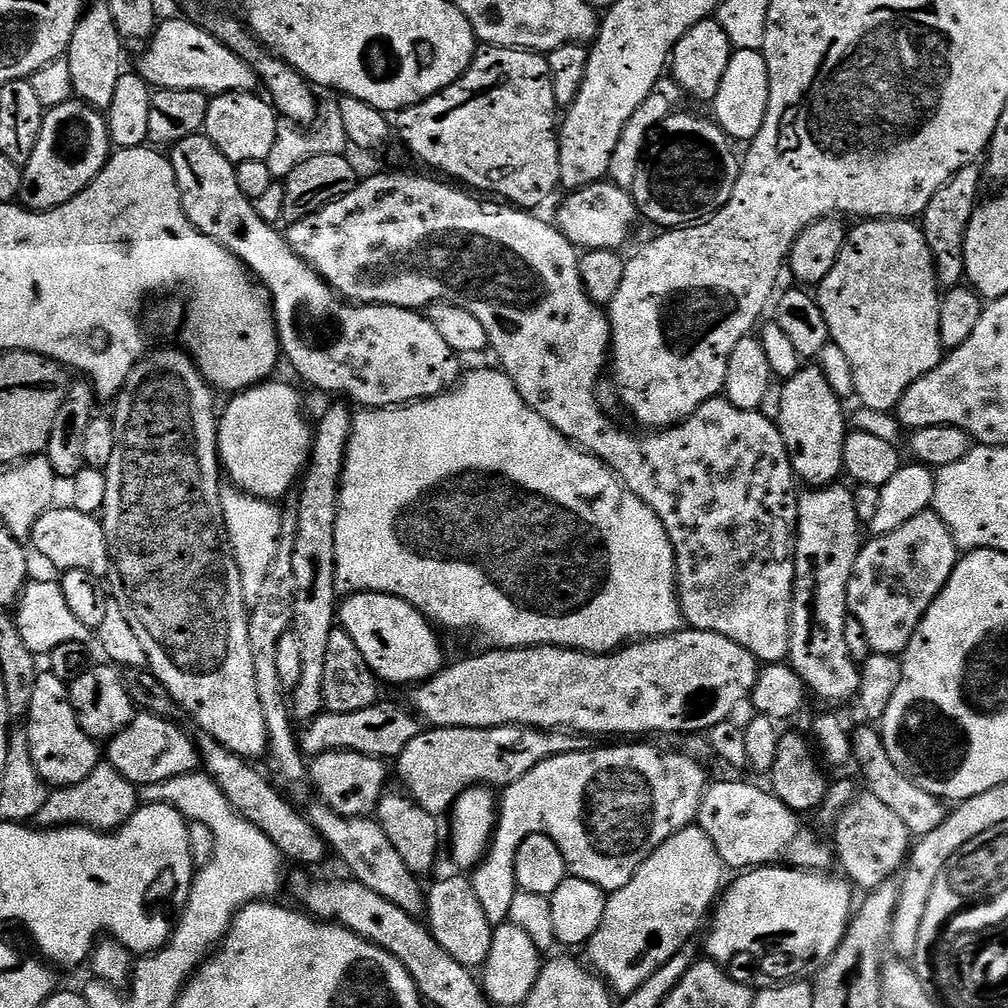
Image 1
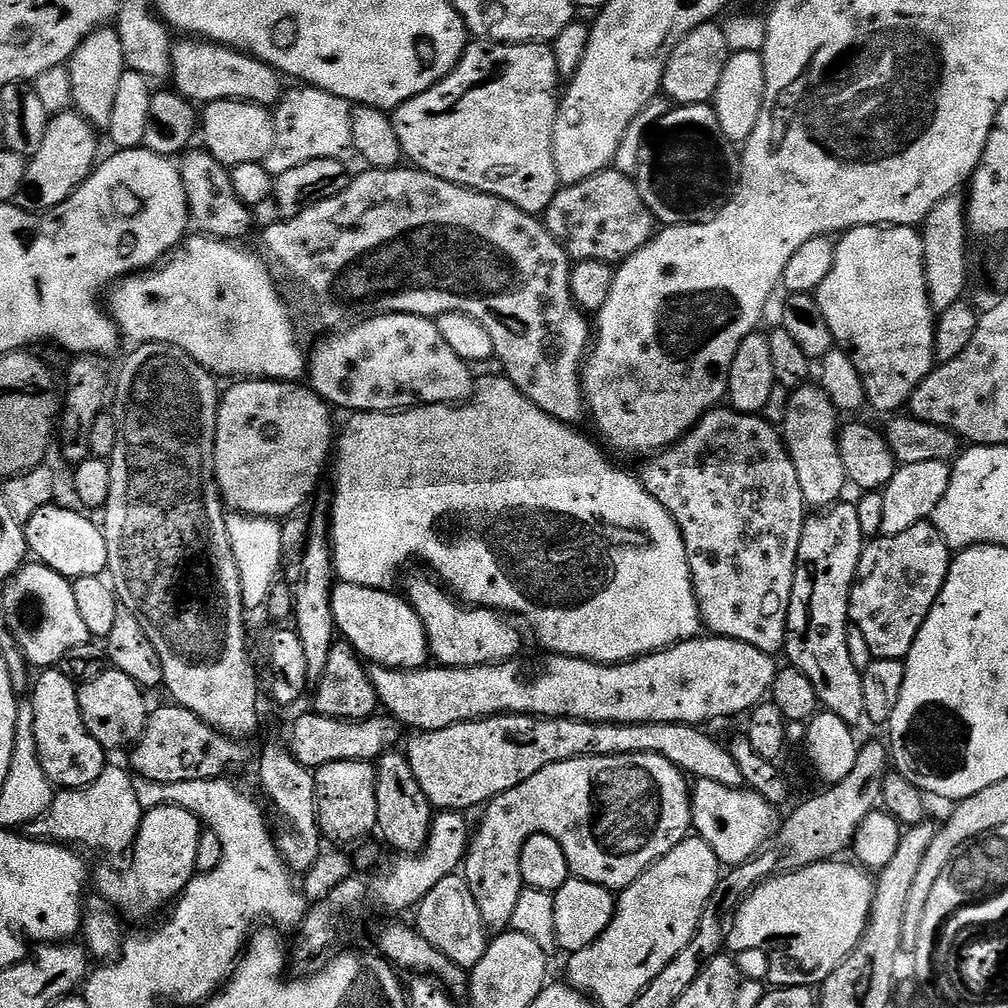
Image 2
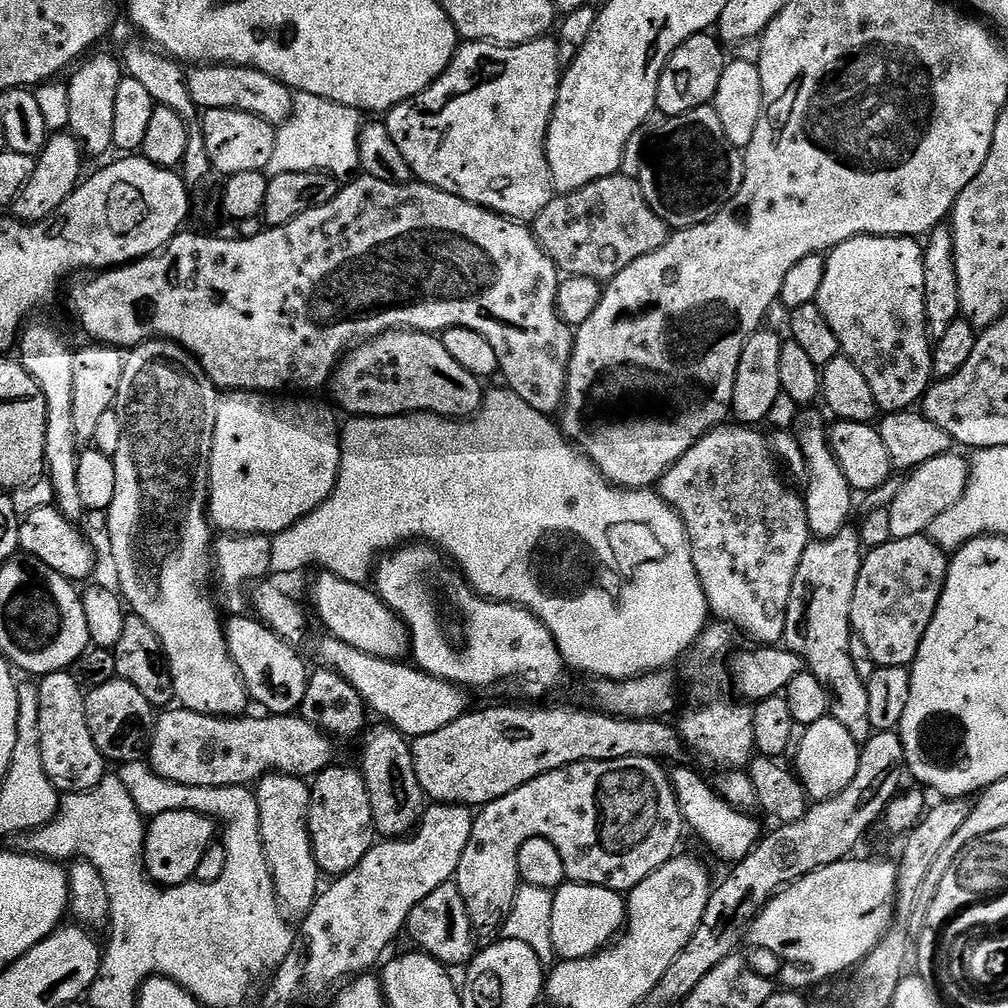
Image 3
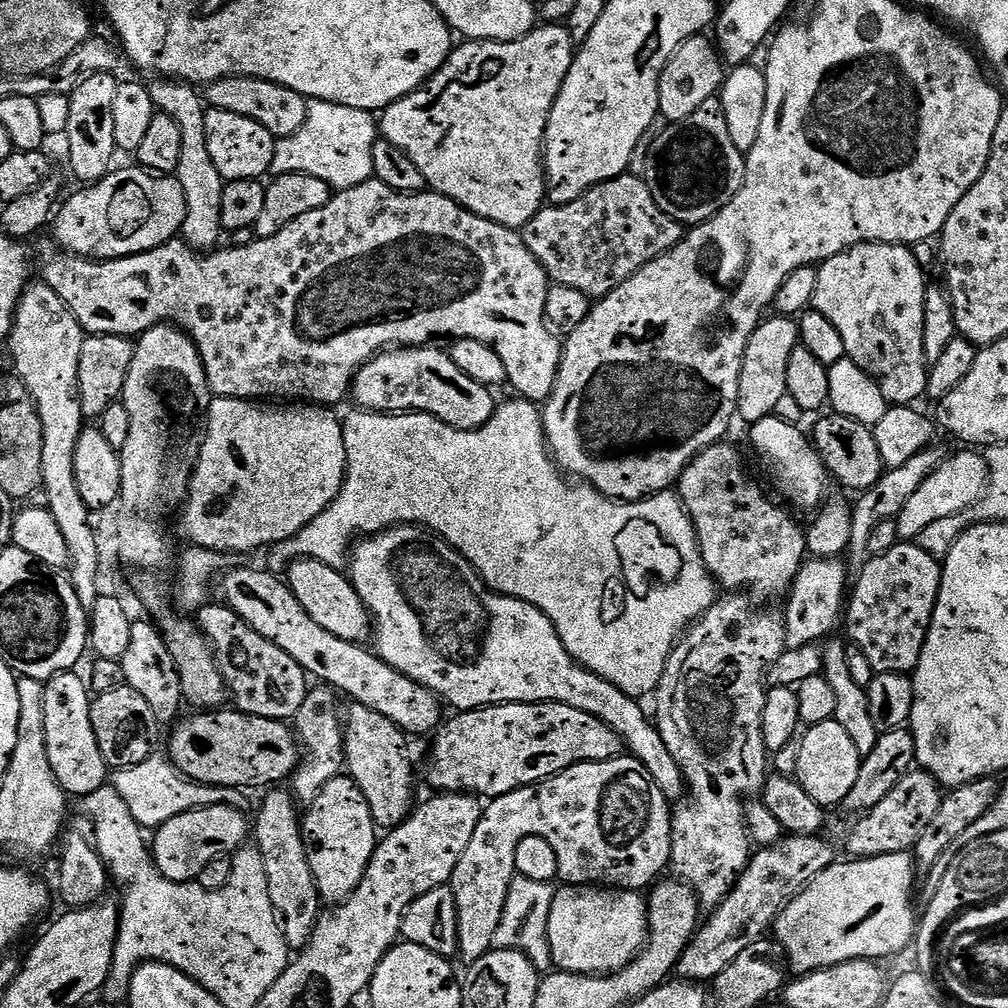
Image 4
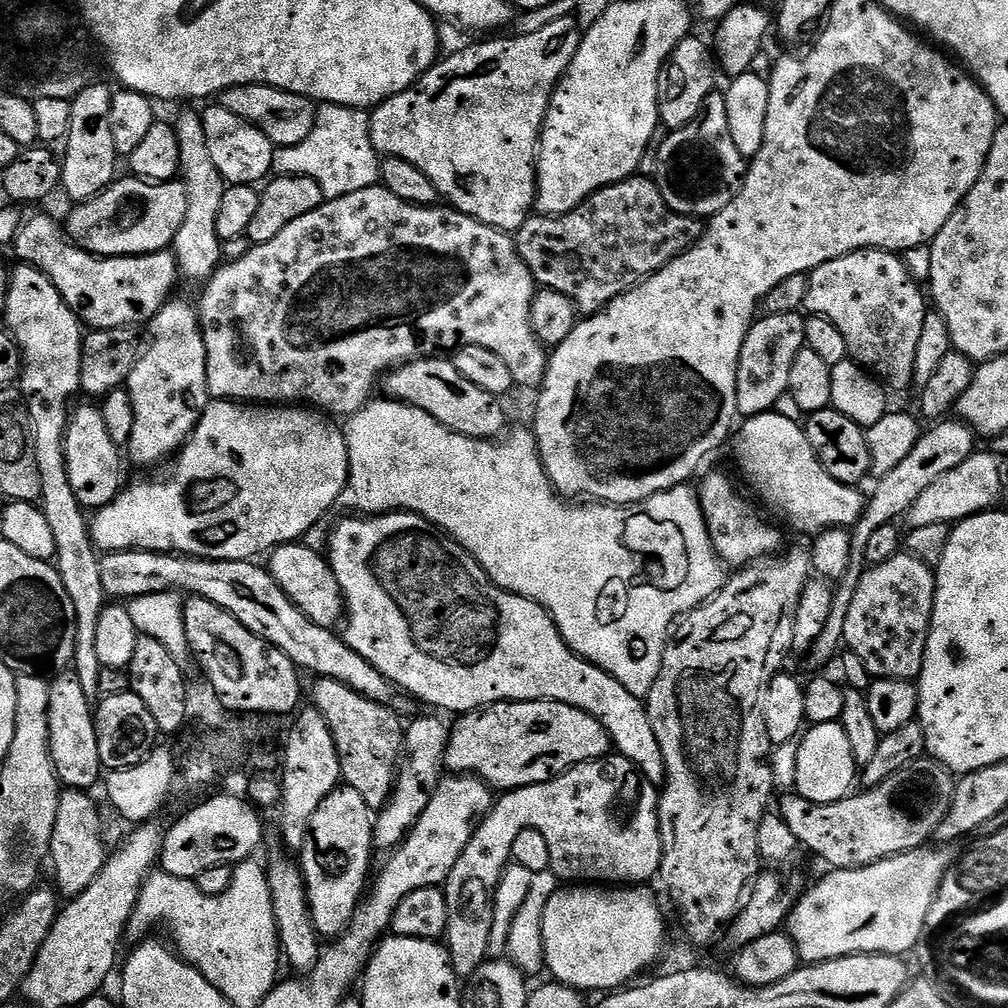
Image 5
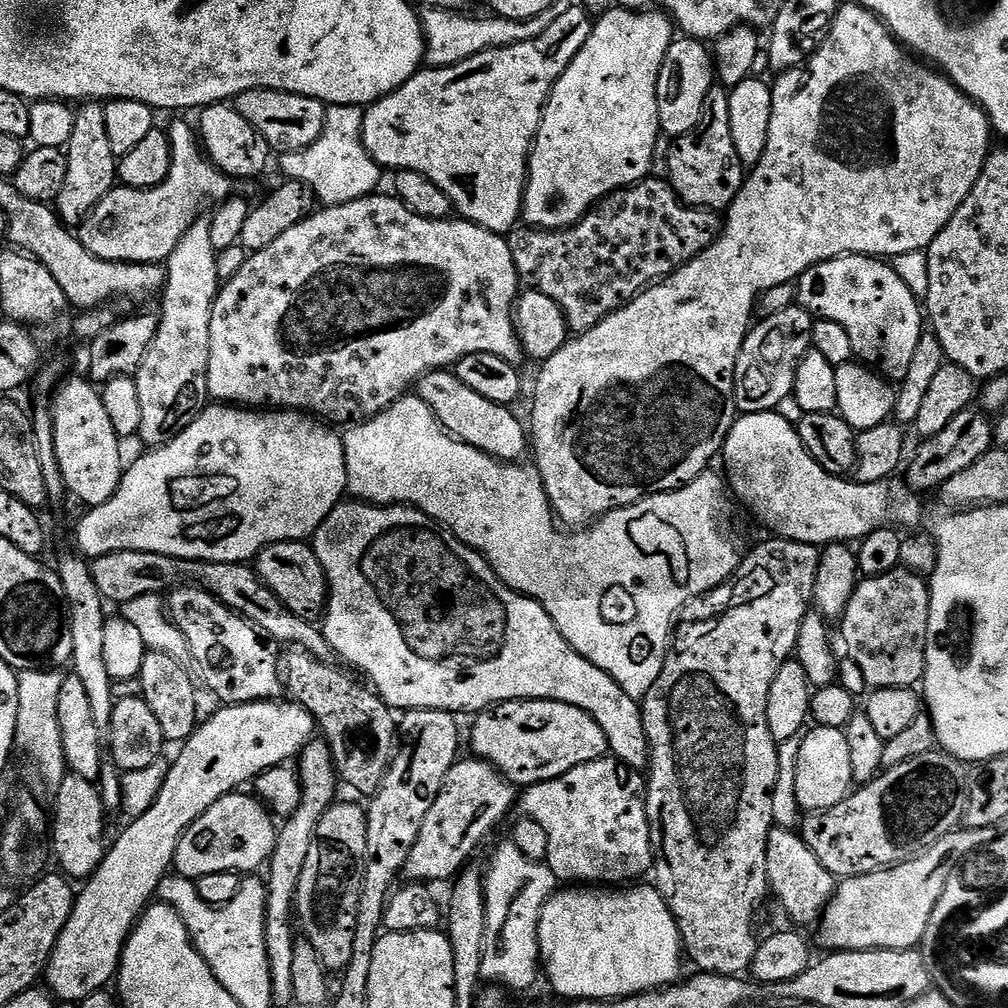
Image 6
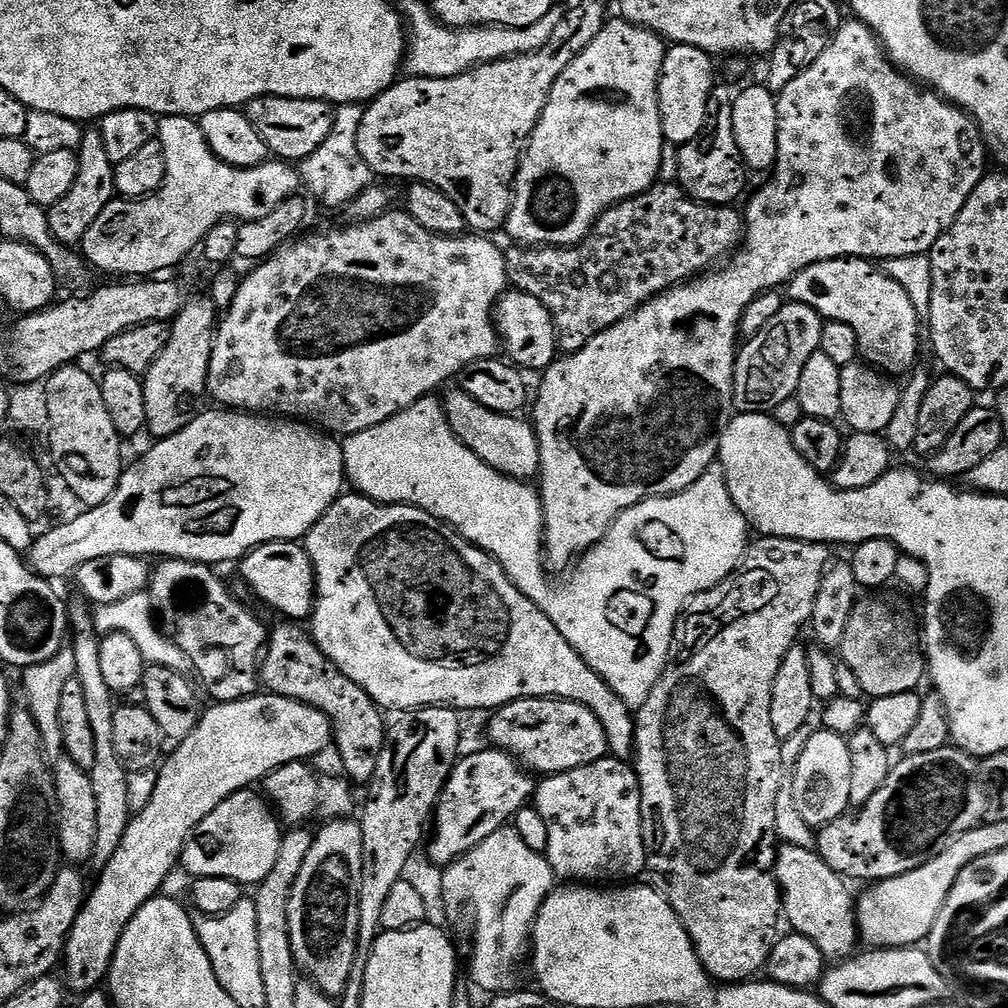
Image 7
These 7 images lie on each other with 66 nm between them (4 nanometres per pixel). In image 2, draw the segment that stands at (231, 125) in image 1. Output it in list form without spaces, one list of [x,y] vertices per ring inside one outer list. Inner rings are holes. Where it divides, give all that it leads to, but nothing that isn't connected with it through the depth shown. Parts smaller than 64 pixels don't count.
[[[219,100],[203,105],[203,147],[219,164],[231,170],[246,163],[259,164],[274,146],[275,122],[273,113],[262,104],[247,104],[241,100]]]

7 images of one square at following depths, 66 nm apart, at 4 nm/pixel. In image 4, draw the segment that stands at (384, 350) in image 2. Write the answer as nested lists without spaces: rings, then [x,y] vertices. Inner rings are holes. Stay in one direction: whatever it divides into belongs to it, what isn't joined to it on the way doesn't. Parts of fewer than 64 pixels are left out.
[[[393,346],[378,352],[375,358],[363,364],[353,380],[351,399],[356,399],[361,409],[370,412],[425,412],[458,430],[474,430],[490,422],[498,407],[498,400],[492,397],[493,389],[474,382],[470,374],[462,374],[445,349],[443,352],[432,347]]]

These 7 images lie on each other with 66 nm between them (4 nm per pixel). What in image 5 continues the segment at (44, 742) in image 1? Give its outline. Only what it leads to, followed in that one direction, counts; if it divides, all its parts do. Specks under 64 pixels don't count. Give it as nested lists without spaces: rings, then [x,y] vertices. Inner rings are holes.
[[[60,674],[55,681],[49,683],[50,710],[50,754],[54,762],[56,776],[64,788],[92,790],[102,780],[102,765],[98,754],[98,734],[96,733],[96,717],[94,704],[82,690],[82,682],[78,682],[75,674]]]

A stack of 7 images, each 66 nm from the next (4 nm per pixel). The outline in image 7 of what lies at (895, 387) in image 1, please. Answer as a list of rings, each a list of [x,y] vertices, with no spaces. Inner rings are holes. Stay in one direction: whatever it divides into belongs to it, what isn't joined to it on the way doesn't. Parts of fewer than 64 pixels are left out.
[[[845,258],[823,260],[806,266],[806,270],[802,270],[793,280],[788,281],[786,296],[791,303],[810,306],[819,316],[824,317],[825,321],[846,322],[846,326],[850,326],[850,330],[858,334],[860,356],[871,367],[889,377],[903,377],[917,367],[916,351],[920,348],[920,336],[922,340],[922,318],[914,310],[914,302],[910,302],[906,290],[902,290],[902,286],[898,286],[898,282],[894,282],[894,278],[887,276],[883,270],[878,270],[873,261]]]

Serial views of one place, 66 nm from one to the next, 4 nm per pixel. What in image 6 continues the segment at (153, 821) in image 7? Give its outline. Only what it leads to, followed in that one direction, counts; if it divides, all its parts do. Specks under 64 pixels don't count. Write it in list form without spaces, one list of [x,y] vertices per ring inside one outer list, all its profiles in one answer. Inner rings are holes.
[[[259,700],[253,704],[221,707],[221,712],[214,713],[205,724],[203,721],[191,738],[179,745],[180,753],[167,769],[161,792],[154,799],[154,804],[140,817],[126,823],[128,825],[125,826],[124,833],[113,844],[111,841],[110,847],[105,851],[98,870],[94,870],[94,874],[81,887],[85,888],[75,893],[70,918],[66,926],[62,926],[58,942],[48,959],[48,967],[44,969],[43,979],[48,980],[47,991],[57,1001],[65,1000],[68,1004],[79,1005],[95,992],[105,991],[113,983],[116,973],[120,971],[120,955],[124,952],[128,935],[135,928],[144,909],[153,903],[164,877],[169,875],[176,858],[176,847],[186,829],[198,818],[202,818],[202,814],[206,814],[206,810],[210,810],[214,802],[243,789],[247,780],[248,783],[255,781],[266,770],[295,761],[303,748],[317,735],[316,719],[302,705],[295,702],[280,703],[276,700]]]

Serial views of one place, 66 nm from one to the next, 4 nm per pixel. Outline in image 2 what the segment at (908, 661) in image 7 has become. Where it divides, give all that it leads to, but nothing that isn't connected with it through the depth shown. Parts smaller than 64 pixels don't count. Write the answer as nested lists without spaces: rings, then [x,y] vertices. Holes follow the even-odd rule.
[[[930,522],[910,526],[897,536],[869,539],[860,555],[850,590],[848,619],[866,637],[873,660],[902,660],[910,654],[922,622],[930,614],[948,577],[954,553]]]

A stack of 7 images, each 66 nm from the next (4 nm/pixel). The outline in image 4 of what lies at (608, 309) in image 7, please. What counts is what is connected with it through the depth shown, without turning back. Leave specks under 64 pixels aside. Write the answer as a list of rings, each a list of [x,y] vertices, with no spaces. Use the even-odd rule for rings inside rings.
[[[625,174],[613,180],[595,184],[593,188],[586,189],[582,195],[574,198],[574,202],[566,202],[565,204],[549,203],[541,208],[538,214],[534,214],[534,218],[530,218],[528,225],[522,229],[524,245],[534,254],[534,258],[538,258],[540,265],[548,271],[549,281],[562,286],[574,286],[576,290],[582,290],[590,298],[603,298],[610,295],[622,282],[629,280],[638,270],[642,270],[642,266],[654,262],[654,258],[666,254],[674,246],[678,246],[680,240],[684,239],[686,235],[685,225],[679,224],[674,218],[670,218],[670,214],[666,214],[666,210],[662,210],[662,206],[658,206],[658,202],[654,202],[654,194],[650,194],[650,186],[646,186],[643,178],[639,175],[632,175]]]

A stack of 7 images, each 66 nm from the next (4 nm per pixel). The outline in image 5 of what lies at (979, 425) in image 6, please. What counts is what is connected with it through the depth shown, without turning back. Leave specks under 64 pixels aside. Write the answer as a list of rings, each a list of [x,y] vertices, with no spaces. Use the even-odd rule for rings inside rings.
[[[945,418],[939,422],[933,423],[929,430],[921,431],[918,438],[918,446],[910,450],[910,455],[897,466],[896,469],[890,470],[890,474],[879,477],[875,481],[876,489],[873,490],[872,496],[867,497],[864,505],[864,512],[860,515],[860,520],[851,529],[852,534],[852,553],[850,554],[850,566],[846,568],[846,574],[837,581],[833,589],[833,595],[830,606],[830,615],[826,618],[826,625],[822,628],[822,634],[816,638],[807,653],[807,666],[812,672],[820,672],[826,667],[841,651],[847,615],[850,614],[850,605],[854,600],[854,592],[858,590],[858,582],[862,582],[866,565],[866,545],[874,535],[874,530],[878,526],[887,524],[896,524],[900,519],[907,517],[908,512],[918,502],[918,494],[923,494],[933,482],[938,482],[942,474],[950,474],[954,466],[962,466],[966,458],[970,458],[973,452],[978,448],[978,437],[963,420],[959,418]]]

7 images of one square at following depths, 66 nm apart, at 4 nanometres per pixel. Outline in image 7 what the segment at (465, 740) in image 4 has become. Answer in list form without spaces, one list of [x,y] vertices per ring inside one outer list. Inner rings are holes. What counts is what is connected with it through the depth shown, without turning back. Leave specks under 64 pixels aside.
[[[537,698],[515,700],[491,713],[488,736],[501,752],[516,757],[529,773],[555,776],[583,764],[593,764],[609,755],[602,722],[586,706],[572,700]]]

